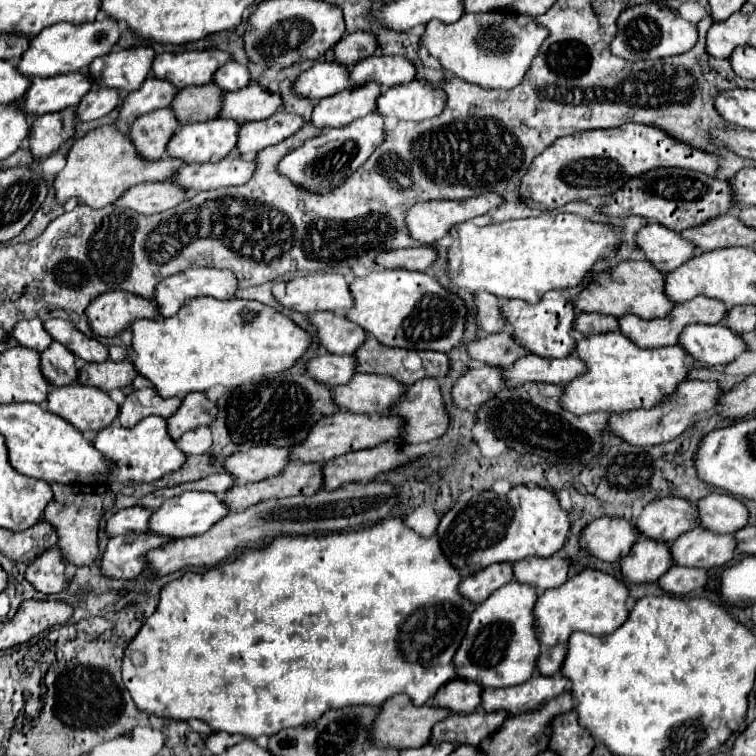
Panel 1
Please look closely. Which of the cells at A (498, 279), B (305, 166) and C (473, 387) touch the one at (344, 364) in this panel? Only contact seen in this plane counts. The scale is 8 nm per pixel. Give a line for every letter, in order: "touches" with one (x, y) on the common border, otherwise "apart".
A: apart
B: apart
C: apart

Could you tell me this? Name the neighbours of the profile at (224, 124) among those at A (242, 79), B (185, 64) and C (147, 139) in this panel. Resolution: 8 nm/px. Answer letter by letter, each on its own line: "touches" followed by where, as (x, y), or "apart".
A: apart
B: apart
C: touches (170, 140)

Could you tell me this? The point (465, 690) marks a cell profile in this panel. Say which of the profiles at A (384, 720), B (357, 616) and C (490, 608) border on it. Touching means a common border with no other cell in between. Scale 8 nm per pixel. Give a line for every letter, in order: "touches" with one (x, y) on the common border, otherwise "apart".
A: touches (441, 707)
B: touches (441, 687)
C: touches (471, 681)

